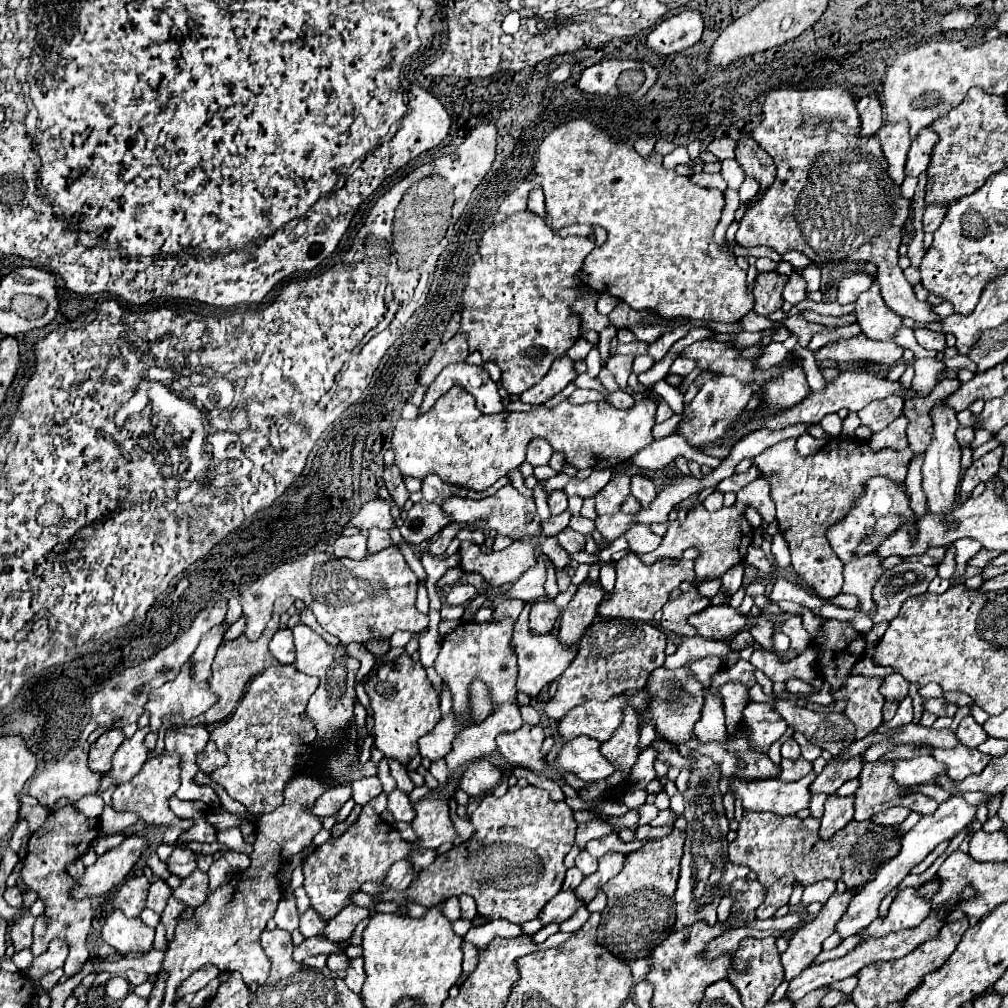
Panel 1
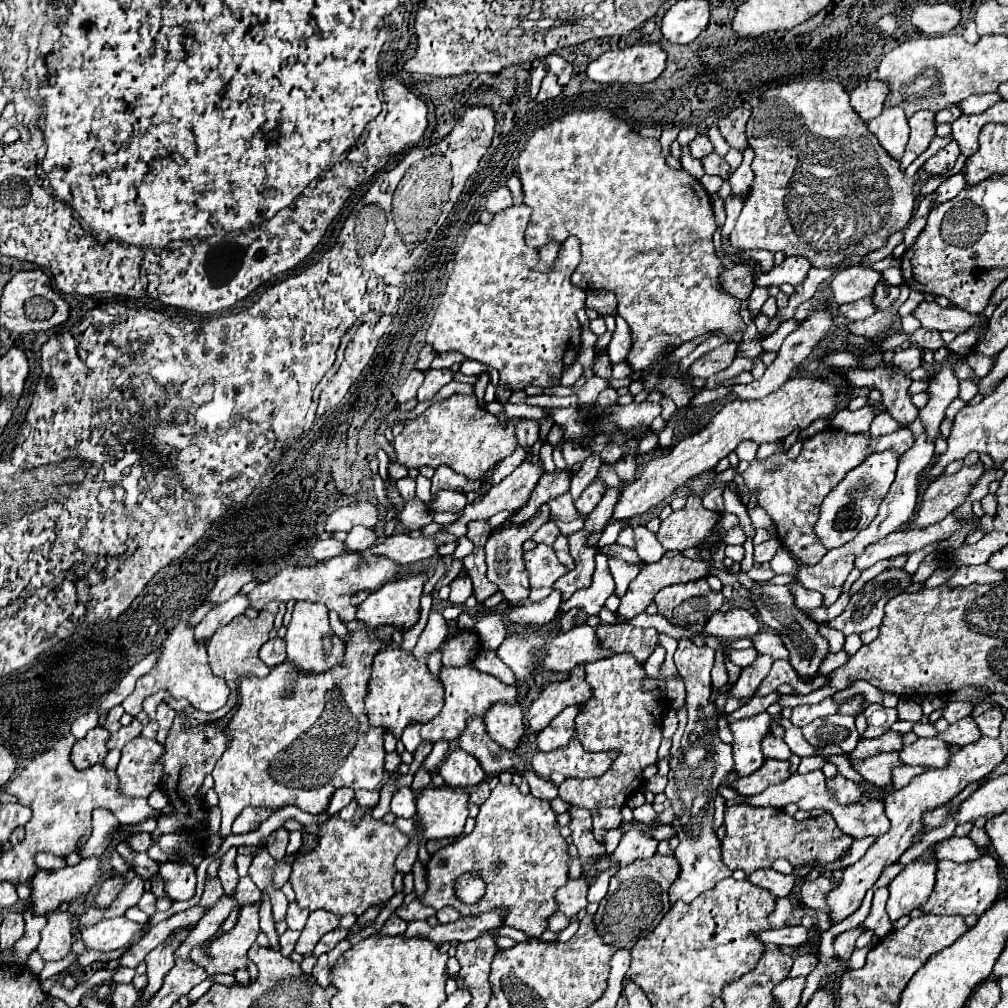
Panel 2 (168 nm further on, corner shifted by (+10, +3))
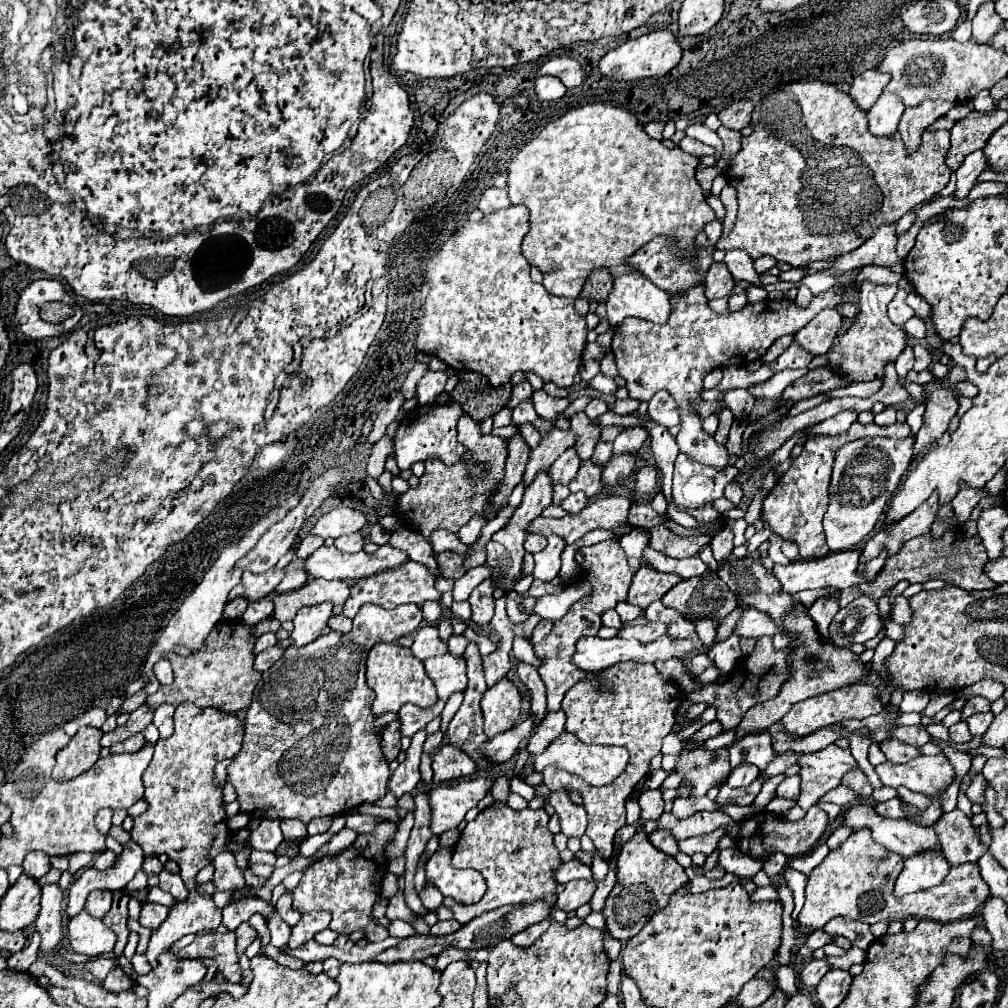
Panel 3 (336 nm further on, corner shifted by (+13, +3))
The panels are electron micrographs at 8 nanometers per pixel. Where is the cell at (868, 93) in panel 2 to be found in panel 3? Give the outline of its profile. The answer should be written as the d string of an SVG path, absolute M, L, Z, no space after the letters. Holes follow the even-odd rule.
M867 70L853 80L849 96L861 110L867 112L875 104L875 100L881 96L887 82L889 82L889 74L883 74L879 70Z

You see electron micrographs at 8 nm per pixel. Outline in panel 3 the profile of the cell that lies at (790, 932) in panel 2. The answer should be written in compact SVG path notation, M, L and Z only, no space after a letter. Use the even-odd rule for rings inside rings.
M813 930L813 934L805 936L805 944L807 944L811 950L817 950L817 948L825 946L827 942L831 942L831 936L825 934L823 930Z

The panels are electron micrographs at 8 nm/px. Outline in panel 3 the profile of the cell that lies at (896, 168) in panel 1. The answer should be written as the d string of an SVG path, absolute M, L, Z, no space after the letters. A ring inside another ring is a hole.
M883 92L879 100L873 104L873 108L867 112L871 134L893 138L897 134L897 126L899 126L903 112L905 112L903 102L895 94Z

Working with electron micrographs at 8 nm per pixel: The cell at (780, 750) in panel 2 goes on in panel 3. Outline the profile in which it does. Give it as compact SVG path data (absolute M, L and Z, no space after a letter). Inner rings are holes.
M767 730L763 734L747 734L729 746L729 754L731 768L751 762L759 770L765 770L767 764L775 760L775 752L771 750L771 734Z

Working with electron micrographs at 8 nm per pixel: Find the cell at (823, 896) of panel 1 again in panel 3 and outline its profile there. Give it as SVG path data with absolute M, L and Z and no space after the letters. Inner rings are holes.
M869 830L853 832L847 842L829 856L809 874L805 890L805 906L799 912L799 924L807 928L823 928L835 916L847 916L851 920L861 920L867 924L875 922L893 922L905 920L909 916L929 918L937 922L953 922L967 916L973 916L983 902L989 898L989 886L979 874L975 862L965 862L963 866L951 866L947 878L941 886L907 894L903 898L893 896L893 882L904 866L904 859L899 854L889 852L887 848L873 842Z

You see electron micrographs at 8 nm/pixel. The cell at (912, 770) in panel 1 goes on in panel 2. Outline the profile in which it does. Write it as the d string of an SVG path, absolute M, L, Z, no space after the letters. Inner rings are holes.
M882 752L864 760L850 760L852 768L868 782L872 782L874 786L884 786L888 782L892 782L892 768L894 764L902 764L902 760L898 758L898 752Z

